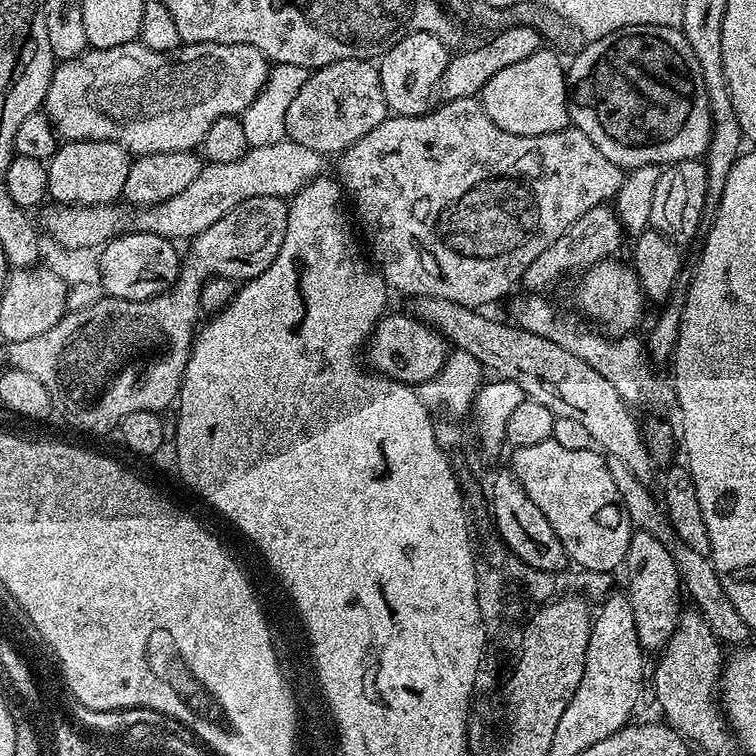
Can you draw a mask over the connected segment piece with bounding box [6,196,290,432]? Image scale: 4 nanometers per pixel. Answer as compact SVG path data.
M279 196L246 198L246 202L234 206L234 210L230 210L230 214L222 214L222 218L218 218L218 222L214 222L214 226L210 226L206 230L202 230L202 234L192 237L187 245L187 248L189 247L188 256L186 252L180 266L180 276L172 283L172 287L168 291L152 297L151 300L113 300L105 298L86 306L84 309L69 310L64 313L64 317L59 322L50 326L50 330L46 330L46 334L37 334L35 338L26 338L26 342L8 344L6 350L8 350L9 361L7 363L11 367L21 368L30 374L34 374L34 378L38 378L38 382L42 382L42 386L46 386L46 390L52 399L53 409L57 413L61 412L74 427L81 428L84 432L108 432L111 428L112 431L119 429L122 418L126 418L126 414L134 414L138 410L163 413L164 408L170 407L171 404L173 407L174 401L180 395L180 383L184 380L186 362L188 361L188 355L192 352L192 341L198 331L198 321L202 316L200 291L203 290L204 284L207 283L209 277L221 276L235 282L243 282L252 280L258 274L262 274L262 270L266 270L270 266L270 262L274 262L274 258L278 258L278 250L282 250L282 242L286 238L286 230L288 229L289 215L290 204L287 199Z

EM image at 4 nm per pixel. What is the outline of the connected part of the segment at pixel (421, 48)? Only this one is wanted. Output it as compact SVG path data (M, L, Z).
M415 32L379 57L382 94L386 94L389 113L398 116L422 116L429 111L442 74L450 59L449 45L429 32Z

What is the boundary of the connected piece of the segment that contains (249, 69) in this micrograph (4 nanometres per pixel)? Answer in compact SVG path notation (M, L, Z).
M139 42L110 46L109 48L89 47L75 60L57 63L56 72L52 75L50 90L46 90L46 98L42 108L48 113L57 137L64 142L70 140L112 140L136 156L149 156L159 152L187 152L199 149L203 145L206 130L210 130L210 126L215 120L223 116L240 116L243 114L260 97L261 92L268 85L269 75L270 61L262 54L262 50L258 50L249 44L184 44L174 52L155 52Z

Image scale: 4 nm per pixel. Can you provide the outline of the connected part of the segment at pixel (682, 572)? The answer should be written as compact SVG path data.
M608 456L607 461L610 478L614 478L614 487L618 490L620 501L624 503L624 509L629 520L637 529L654 534L654 538L658 538L658 542L662 542L662 546L666 546L666 550L670 550L687 599L689 596L696 603L693 604L695 609L706 618L710 630L714 630L716 639L725 645L747 645L750 633L746 622L742 622L742 614L738 614L738 610L734 610L734 602L730 602L730 598L726 598L726 590L722 590L722 586L718 582L718 574L714 570L711 559L690 550L690 546L686 546L680 541L678 534L672 528L672 523L668 521L668 515L664 512L661 503L657 500L657 497L656 500L652 497L651 491L653 489L649 485L638 482L637 476L618 458Z

